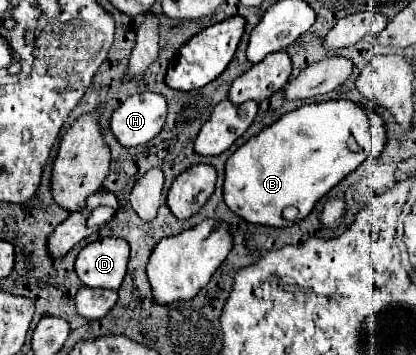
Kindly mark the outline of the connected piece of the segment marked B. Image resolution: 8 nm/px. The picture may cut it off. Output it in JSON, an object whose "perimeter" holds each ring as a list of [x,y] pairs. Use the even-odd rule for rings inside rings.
{"perimeter":[[[351,100],[303,104],[283,114],[277,122],[233,152],[227,160],[223,198],[227,206],[247,222],[283,228],[287,226],[283,216],[287,206],[295,206],[299,210],[297,220],[303,220],[319,198],[351,174],[370,154],[381,156],[385,144],[385,120],[377,114],[369,118],[369,110],[363,104]],[[351,138],[357,142],[358,152],[351,152]]]}

